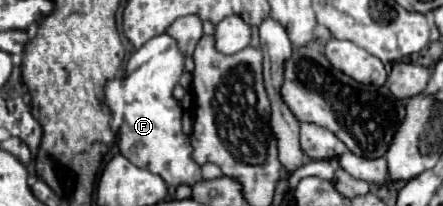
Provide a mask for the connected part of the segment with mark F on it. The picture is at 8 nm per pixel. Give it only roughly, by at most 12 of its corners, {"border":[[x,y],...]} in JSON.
{"border":[[151,38],[103,88],[129,162],[193,186],[201,166],[173,96],[183,58]]}

